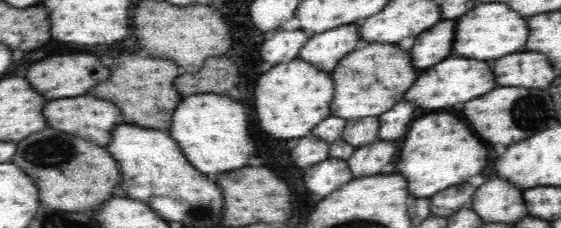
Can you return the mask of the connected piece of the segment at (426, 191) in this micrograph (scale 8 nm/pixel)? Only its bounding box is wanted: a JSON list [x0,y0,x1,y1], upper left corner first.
[396,111,488,197]

